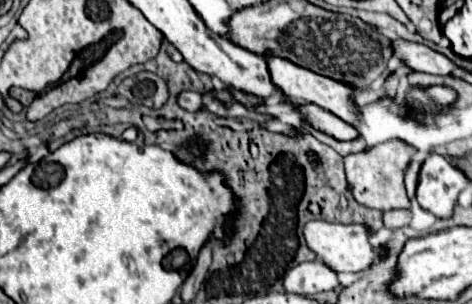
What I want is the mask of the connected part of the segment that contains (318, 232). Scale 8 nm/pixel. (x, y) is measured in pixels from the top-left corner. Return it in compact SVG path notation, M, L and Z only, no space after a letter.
M309 221L305 225L305 239L307 245L317 253L317 259L321 259L325 265L329 265L333 271L341 273L359 273L369 269L375 259L387 257L387 247L373 247L369 243L369 237L373 235L367 225L343 225L343 223L329 223L329 221Z

